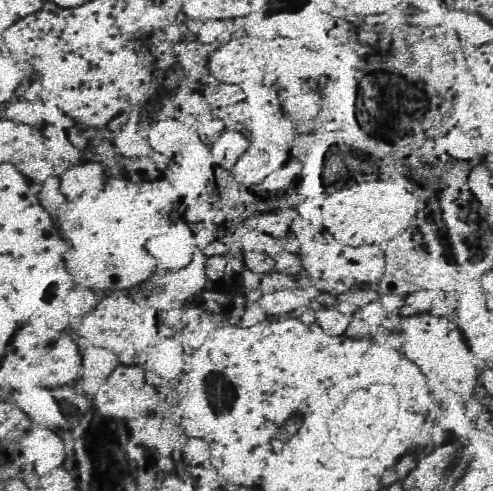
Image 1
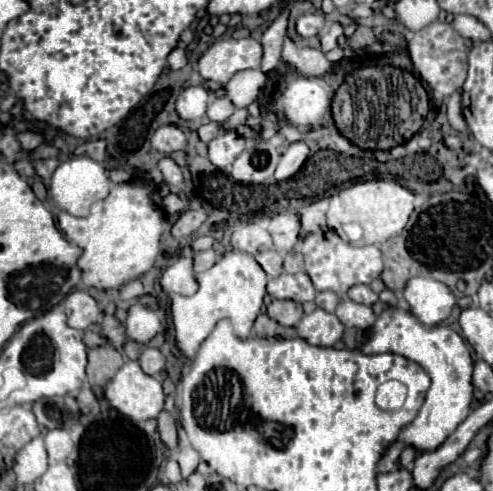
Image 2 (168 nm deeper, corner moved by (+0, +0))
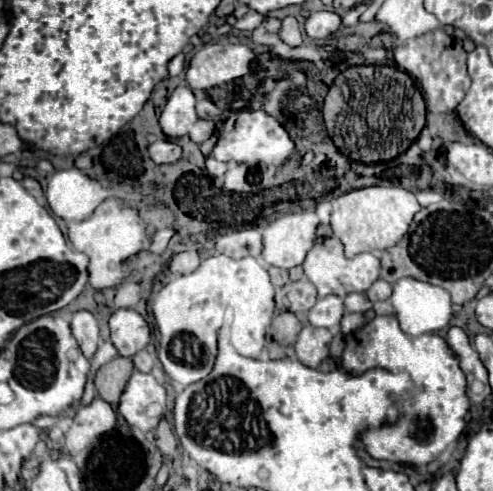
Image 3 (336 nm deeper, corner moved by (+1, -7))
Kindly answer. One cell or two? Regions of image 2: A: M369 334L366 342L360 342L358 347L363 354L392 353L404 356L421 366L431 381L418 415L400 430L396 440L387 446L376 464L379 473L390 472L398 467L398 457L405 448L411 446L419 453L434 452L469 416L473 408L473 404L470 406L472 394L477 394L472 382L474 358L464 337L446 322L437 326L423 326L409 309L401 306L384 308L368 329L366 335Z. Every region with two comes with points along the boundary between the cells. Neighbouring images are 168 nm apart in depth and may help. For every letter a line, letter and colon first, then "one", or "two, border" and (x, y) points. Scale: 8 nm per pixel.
A: one

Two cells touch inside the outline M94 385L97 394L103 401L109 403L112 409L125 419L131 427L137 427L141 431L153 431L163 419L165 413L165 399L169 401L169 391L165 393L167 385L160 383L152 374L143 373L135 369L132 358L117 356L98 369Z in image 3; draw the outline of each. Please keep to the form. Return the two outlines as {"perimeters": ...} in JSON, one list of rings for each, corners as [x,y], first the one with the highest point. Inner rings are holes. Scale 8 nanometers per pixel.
{"perimeters":[[[[117,356],[98,370],[94,377],[98,396],[112,409],[118,409],[123,388],[135,370],[132,358]]],[[[138,369],[132,372],[132,375],[121,393],[117,412],[125,419],[124,423],[129,423],[131,427],[137,427],[141,431],[153,431],[163,419],[165,413],[165,399],[169,401],[169,391],[165,393],[167,385],[160,383],[152,374],[143,373]]]]}

